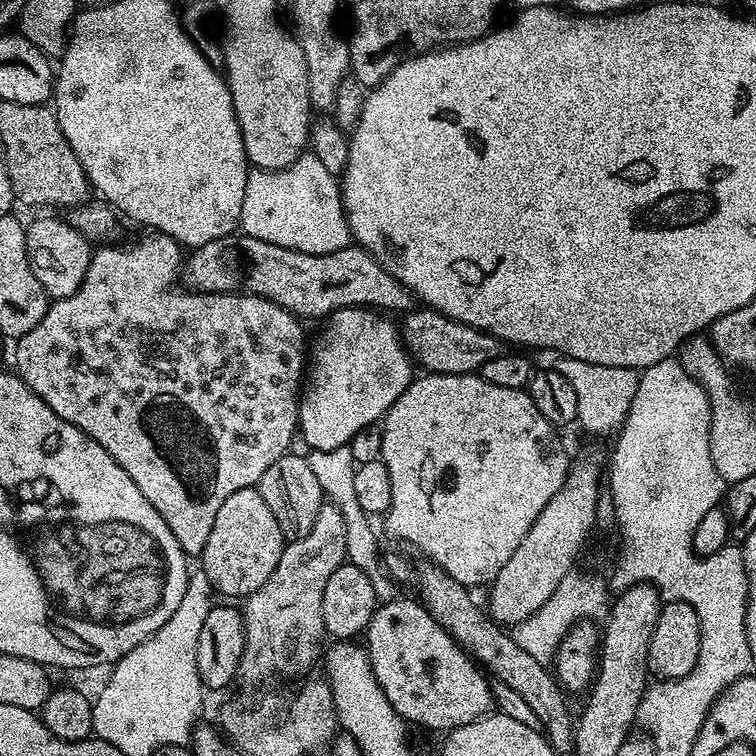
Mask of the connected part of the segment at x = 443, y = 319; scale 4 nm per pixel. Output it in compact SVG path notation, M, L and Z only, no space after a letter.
M427 306L417 307L409 311L402 320L402 335L404 346L408 355L417 365L420 364L425 373L437 372L438 374L473 374L479 373L490 358L498 358L498 354L506 351L503 340L490 335L489 332L478 330L474 326L466 326L446 314L434 311Z

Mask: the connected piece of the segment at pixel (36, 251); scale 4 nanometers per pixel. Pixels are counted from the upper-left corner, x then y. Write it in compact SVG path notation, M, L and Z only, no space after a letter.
M40 216L26 228L26 254L30 258L30 270L38 277L38 282L52 300L61 300L86 278L86 270L92 261L94 248L88 237L82 235L67 219L59 220L56 216Z

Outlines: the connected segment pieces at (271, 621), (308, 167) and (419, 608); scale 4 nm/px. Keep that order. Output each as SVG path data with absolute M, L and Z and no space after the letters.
M326 502L320 507L318 518L306 538L289 540L282 550L282 558L278 558L278 566L274 566L274 574L254 590L243 601L244 618L244 653L240 659L240 672L252 680L264 680L275 672L285 672L288 676L303 677L316 663L321 663L322 648L320 643L326 640L324 623L322 622L322 593L326 591L326 582L330 574L345 563L347 557L346 526L343 516L335 505Z
M313 154L299 156L290 166L276 172L252 168L248 173L238 228L245 236L312 255L340 251L352 240L348 220L344 217L341 185Z
M395 598L387 603L381 603L374 618L370 618L368 623L366 647L374 676L382 686L382 694L386 694L390 706L394 706L394 710L409 725L425 724L428 728L437 728L440 734L481 720L494 708L489 677L482 671L481 665L473 660L468 652L457 644L455 638L428 613L427 607L413 600Z

